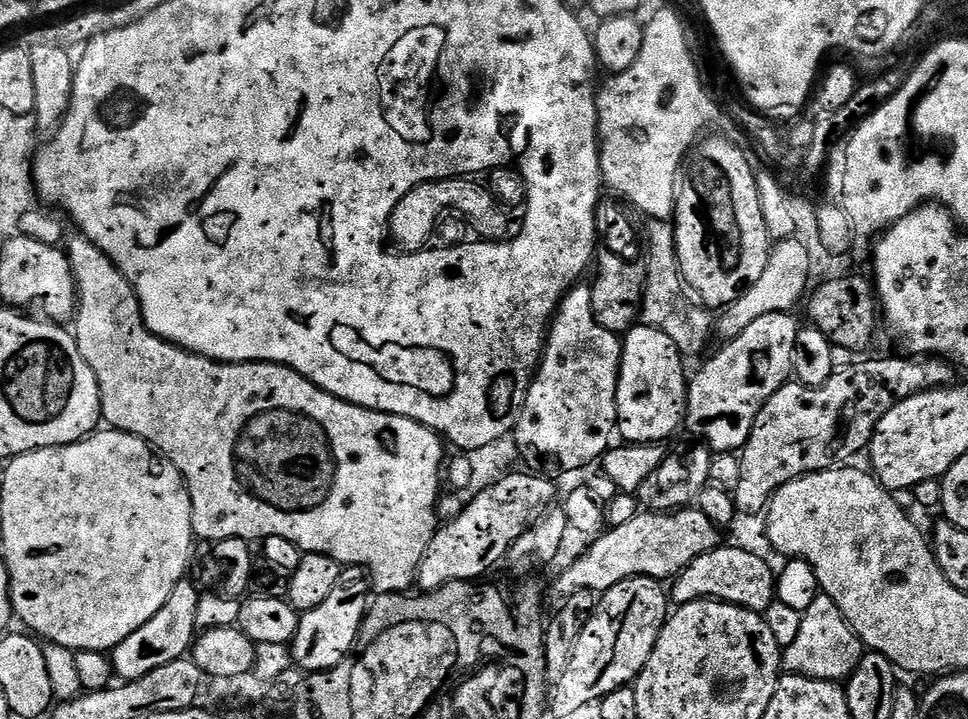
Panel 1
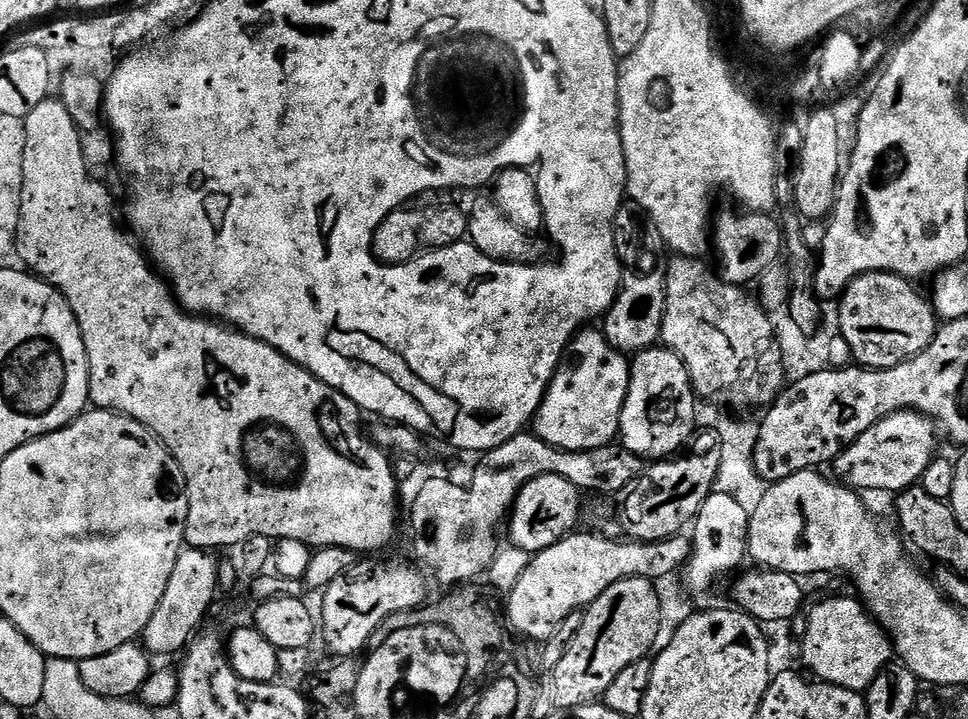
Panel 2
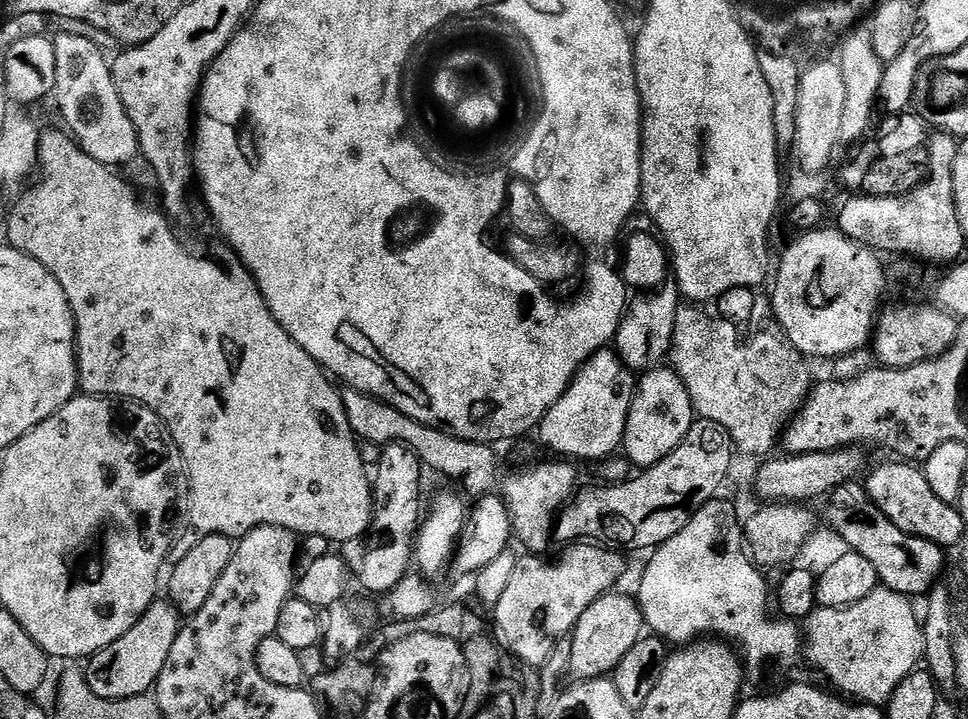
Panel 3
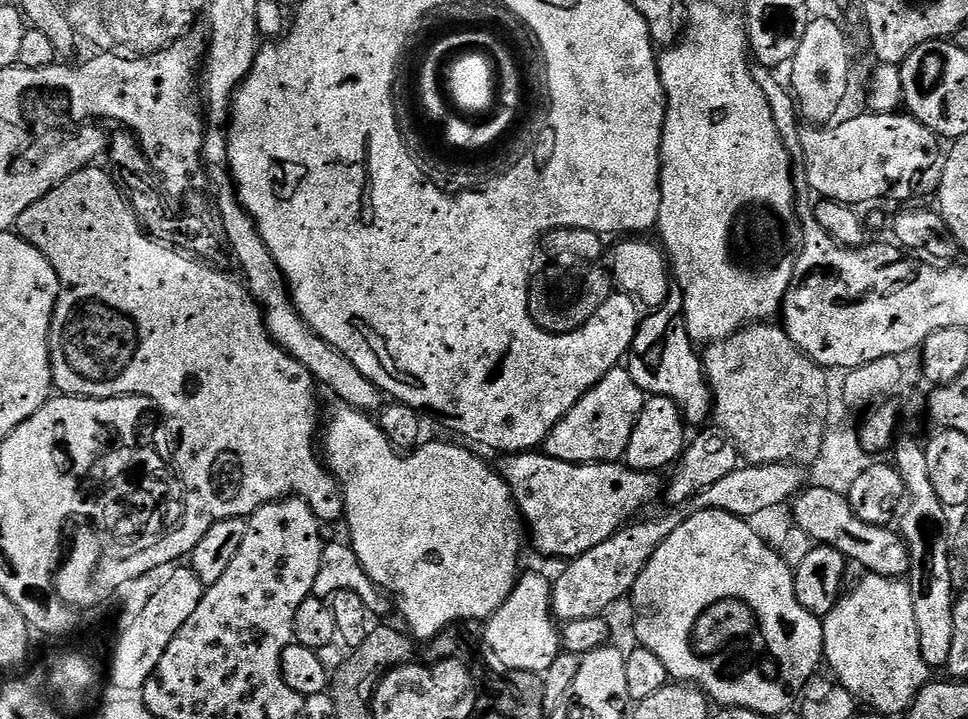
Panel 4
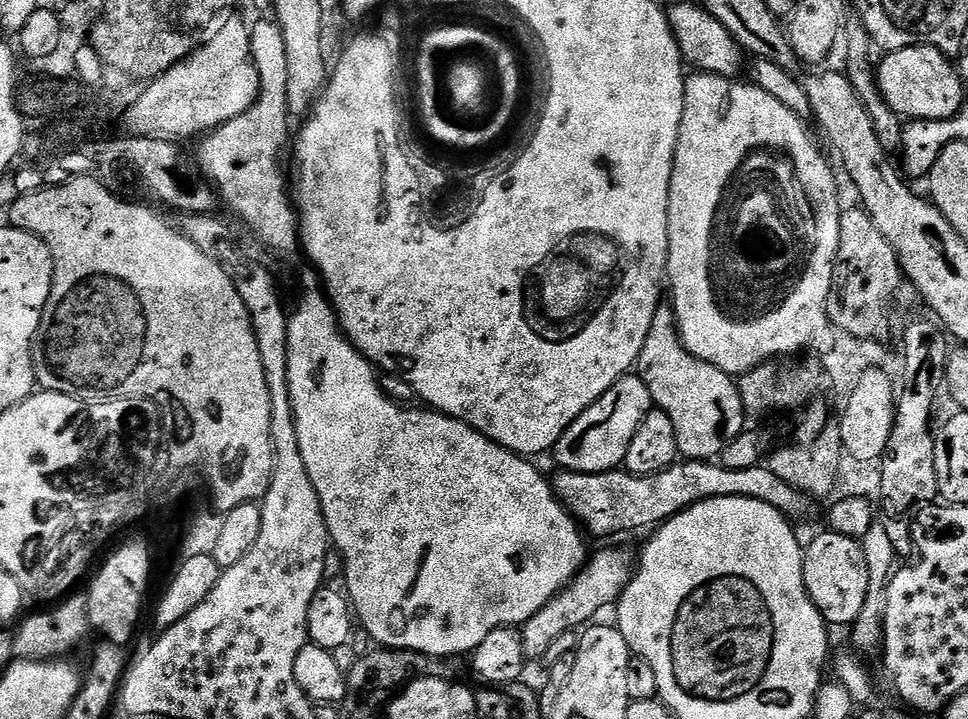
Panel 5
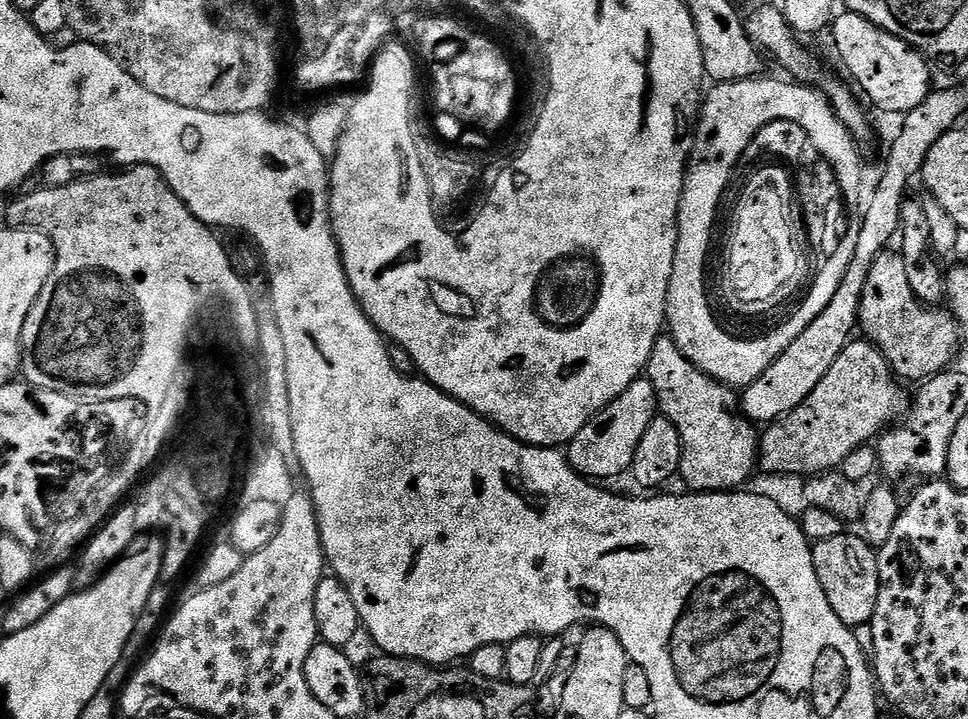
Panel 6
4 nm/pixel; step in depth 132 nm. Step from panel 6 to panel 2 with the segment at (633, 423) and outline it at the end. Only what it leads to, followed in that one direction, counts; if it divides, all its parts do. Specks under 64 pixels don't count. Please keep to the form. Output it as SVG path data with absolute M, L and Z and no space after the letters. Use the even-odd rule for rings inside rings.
M588 331L577 332L569 342L534 417L534 435L567 452L589 452L613 443L628 393L629 357L610 347L603 331Z

